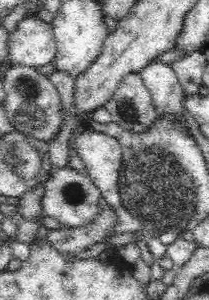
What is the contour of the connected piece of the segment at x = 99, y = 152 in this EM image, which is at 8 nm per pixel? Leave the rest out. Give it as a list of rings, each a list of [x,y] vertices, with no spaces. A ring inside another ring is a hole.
[[[87,130],[76,135],[72,142],[75,145],[78,155],[85,163],[83,171],[86,176],[99,188],[103,201],[112,206],[116,218],[115,225],[103,237],[105,240],[125,232],[146,232],[144,225],[135,219],[123,206],[120,201],[121,192],[119,187],[119,175],[122,166],[122,147],[120,143],[109,135]]]

